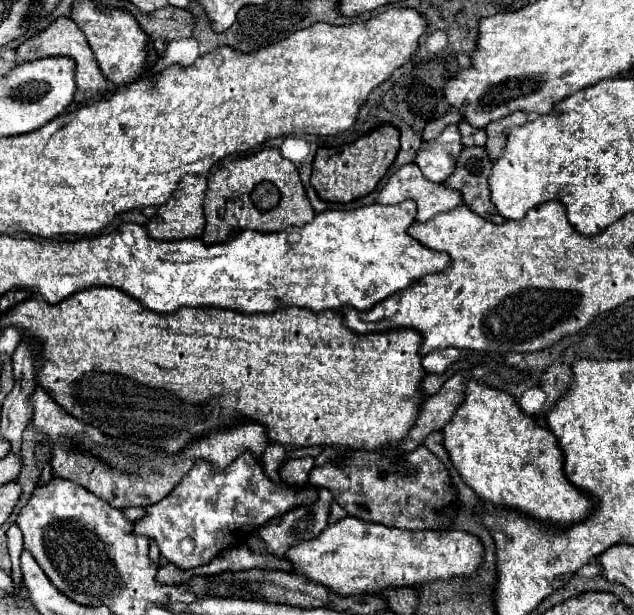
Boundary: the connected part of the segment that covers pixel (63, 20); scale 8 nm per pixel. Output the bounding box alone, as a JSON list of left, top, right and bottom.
[18,16,108,106]

